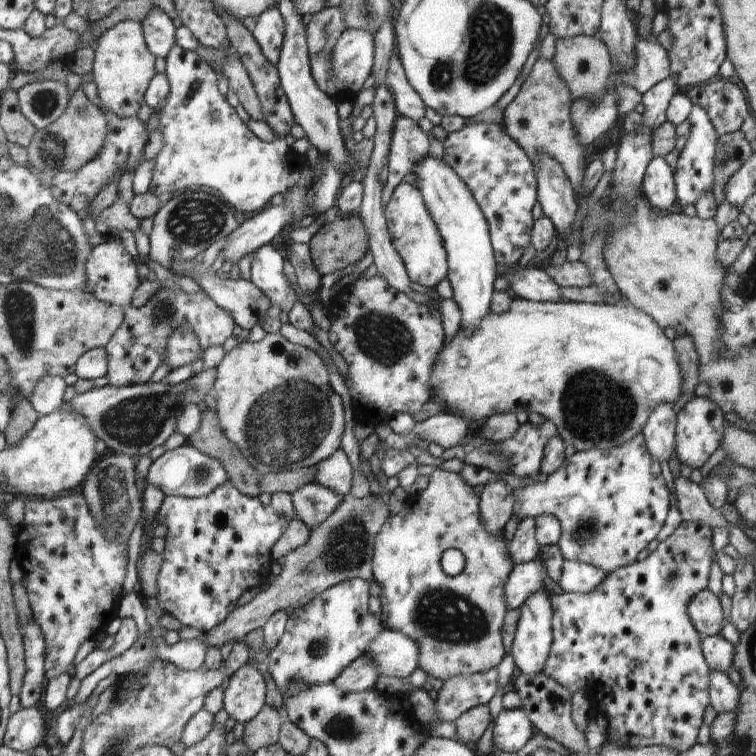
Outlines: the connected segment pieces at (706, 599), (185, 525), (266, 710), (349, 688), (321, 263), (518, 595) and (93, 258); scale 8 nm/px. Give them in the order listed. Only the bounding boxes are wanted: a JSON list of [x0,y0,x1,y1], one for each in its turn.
[[688,588,726,637],[155,480,286,633],[242,704,281,750],[332,655,378,692],[311,215,368,275],[505,559,546,610],[85,236,141,308]]

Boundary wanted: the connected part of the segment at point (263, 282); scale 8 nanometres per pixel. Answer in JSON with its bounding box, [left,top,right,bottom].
[250,243,297,312]

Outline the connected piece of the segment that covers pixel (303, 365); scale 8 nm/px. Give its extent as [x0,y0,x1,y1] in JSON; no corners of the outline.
[210,333,345,474]

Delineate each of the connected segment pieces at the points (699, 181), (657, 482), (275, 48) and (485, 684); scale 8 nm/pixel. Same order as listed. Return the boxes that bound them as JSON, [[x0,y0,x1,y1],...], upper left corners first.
[[674,104,717,207],[512,434,670,573],[252,8,285,66],[434,670,498,722]]

